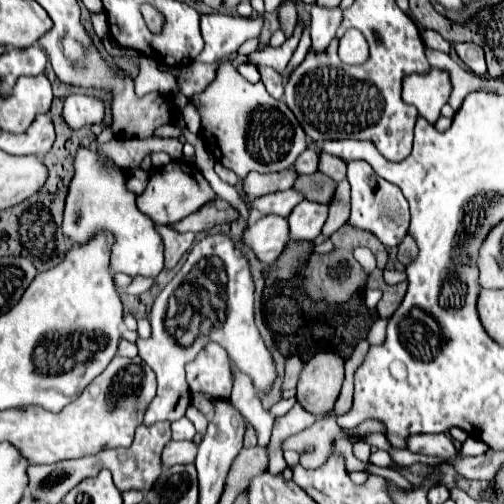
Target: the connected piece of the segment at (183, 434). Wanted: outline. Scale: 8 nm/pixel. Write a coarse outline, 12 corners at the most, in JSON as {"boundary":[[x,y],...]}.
{"boundary":[[189,418],[171,424],[173,440],[193,440],[195,426]]}

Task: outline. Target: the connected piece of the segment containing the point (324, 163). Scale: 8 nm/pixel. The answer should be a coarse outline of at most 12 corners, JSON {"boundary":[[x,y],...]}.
{"boundary":[[320,154],[319,170],[336,183],[346,178],[347,164]]}

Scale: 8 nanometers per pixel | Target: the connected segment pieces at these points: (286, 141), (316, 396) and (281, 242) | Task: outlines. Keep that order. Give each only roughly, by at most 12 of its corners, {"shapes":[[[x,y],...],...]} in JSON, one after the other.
{"shapes":[[[219,66],[201,134],[239,178],[287,170],[307,148],[287,104]],[[319,352],[303,366],[297,400],[319,416],[335,406],[345,360]],[[267,214],[245,230],[257,258],[273,264],[289,242],[287,218]]]}

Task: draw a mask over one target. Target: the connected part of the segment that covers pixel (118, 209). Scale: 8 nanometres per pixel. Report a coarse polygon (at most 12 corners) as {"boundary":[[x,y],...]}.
{"boundary":[[79,148],[63,232],[115,234],[111,270],[157,276],[163,242],[123,170]]}

